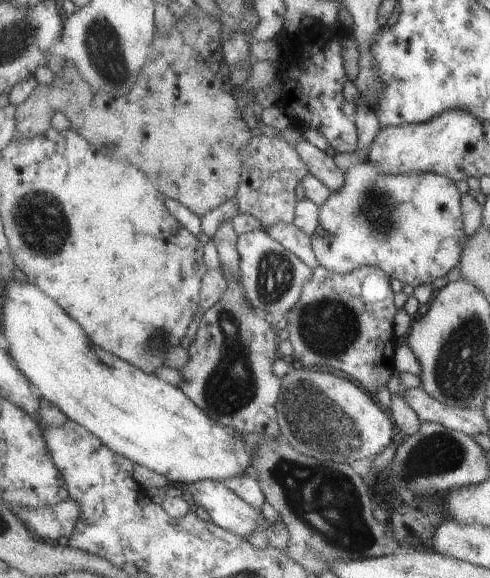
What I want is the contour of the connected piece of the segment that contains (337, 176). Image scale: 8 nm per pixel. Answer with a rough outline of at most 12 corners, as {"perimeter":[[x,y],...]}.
{"perimeter":[[308,140],[294,146],[310,174],[333,193],[345,185],[333,157]]}

